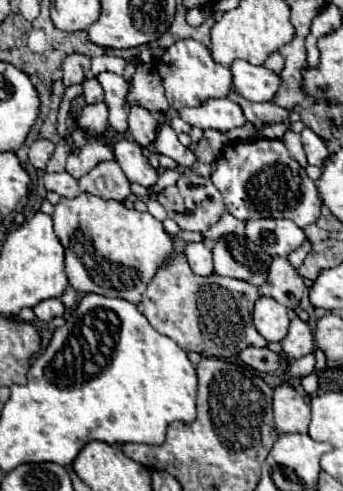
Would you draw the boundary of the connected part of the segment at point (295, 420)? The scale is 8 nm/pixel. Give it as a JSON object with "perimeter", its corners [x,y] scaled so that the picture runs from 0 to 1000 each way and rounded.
{"perimeter":[[[819,782],[796,798],[796,843],[802,843],[802,868],[813,880],[872,880],[889,884],[907,835],[895,815],[848,786]]]}

